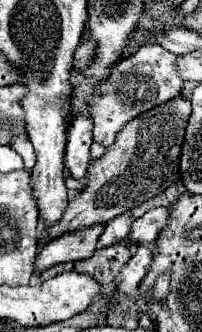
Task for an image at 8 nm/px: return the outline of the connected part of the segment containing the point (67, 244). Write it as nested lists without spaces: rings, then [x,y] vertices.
[[[94,225],[86,231],[76,231],[76,233],[66,233],[60,239],[50,241],[42,251],[36,255],[34,261],[34,275],[40,275],[42,271],[68,263],[68,261],[82,261],[94,255],[96,251],[96,241],[100,233],[104,231],[104,225]]]

